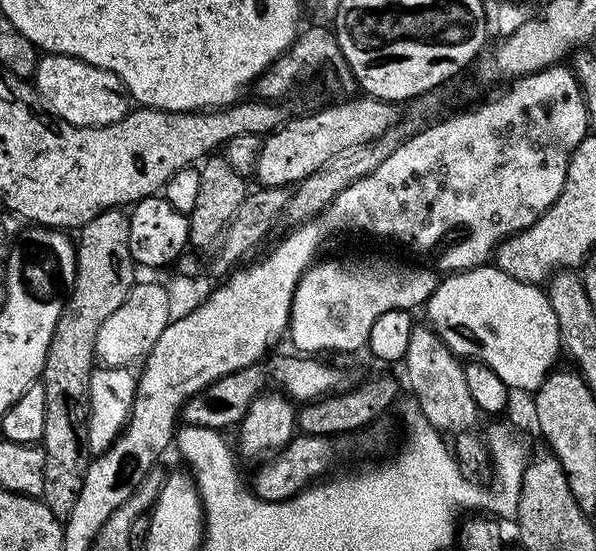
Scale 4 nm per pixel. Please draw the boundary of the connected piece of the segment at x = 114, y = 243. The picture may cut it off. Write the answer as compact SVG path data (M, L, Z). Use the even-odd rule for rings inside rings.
M122 211L102 212L97 218L83 225L78 236L75 249L75 282L55 327L41 377L45 390L45 430L41 441L45 454L45 486L41 499L61 522L67 520L69 514L73 514L73 506L81 494L81 486L85 486L87 466L93 459L93 454L87 449L87 422L91 418L91 373L97 364L97 330L101 330L105 318L109 318L113 310L124 304L137 283L137 265L129 250L129 219Z

